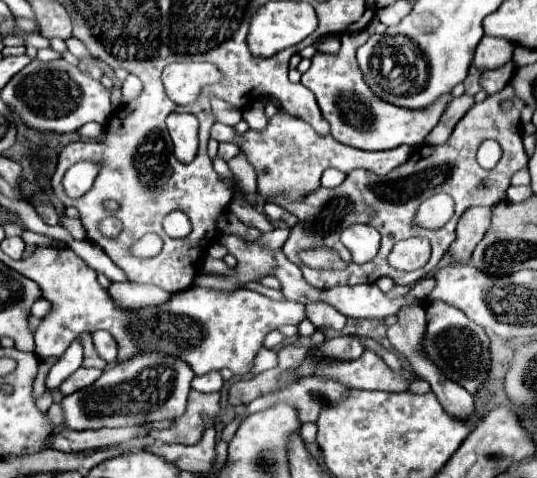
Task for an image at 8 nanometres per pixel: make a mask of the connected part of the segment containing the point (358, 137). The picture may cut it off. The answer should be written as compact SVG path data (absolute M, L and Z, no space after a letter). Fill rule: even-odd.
M366 30L342 34L342 48L338 54L318 52L312 58L312 66L302 74L302 84L314 92L324 118L330 124L330 134L352 148L362 150L390 150L394 146L418 146L424 144L428 132L438 124L442 112L446 110L452 94L444 94L438 102L430 104L426 110L406 110L400 106L390 106L382 102L364 82L362 72L356 64L356 50L370 38Z

